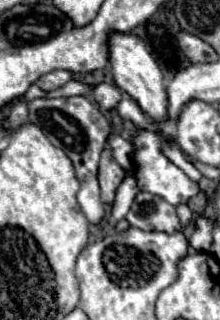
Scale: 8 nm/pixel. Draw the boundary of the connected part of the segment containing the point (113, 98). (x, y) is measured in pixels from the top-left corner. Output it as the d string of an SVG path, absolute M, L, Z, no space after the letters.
M104 82L94 88L92 96L94 96L94 102L96 102L102 110L112 110L112 108L116 108L116 104L120 102L120 90L118 90L116 86L104 84Z

